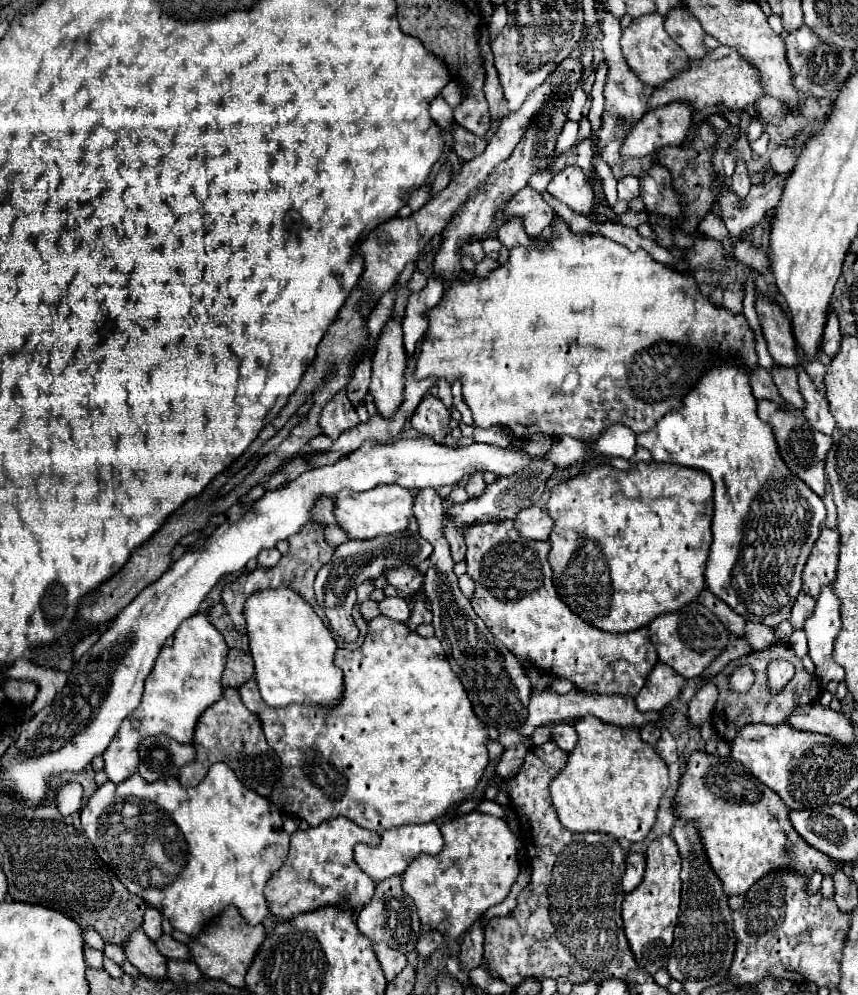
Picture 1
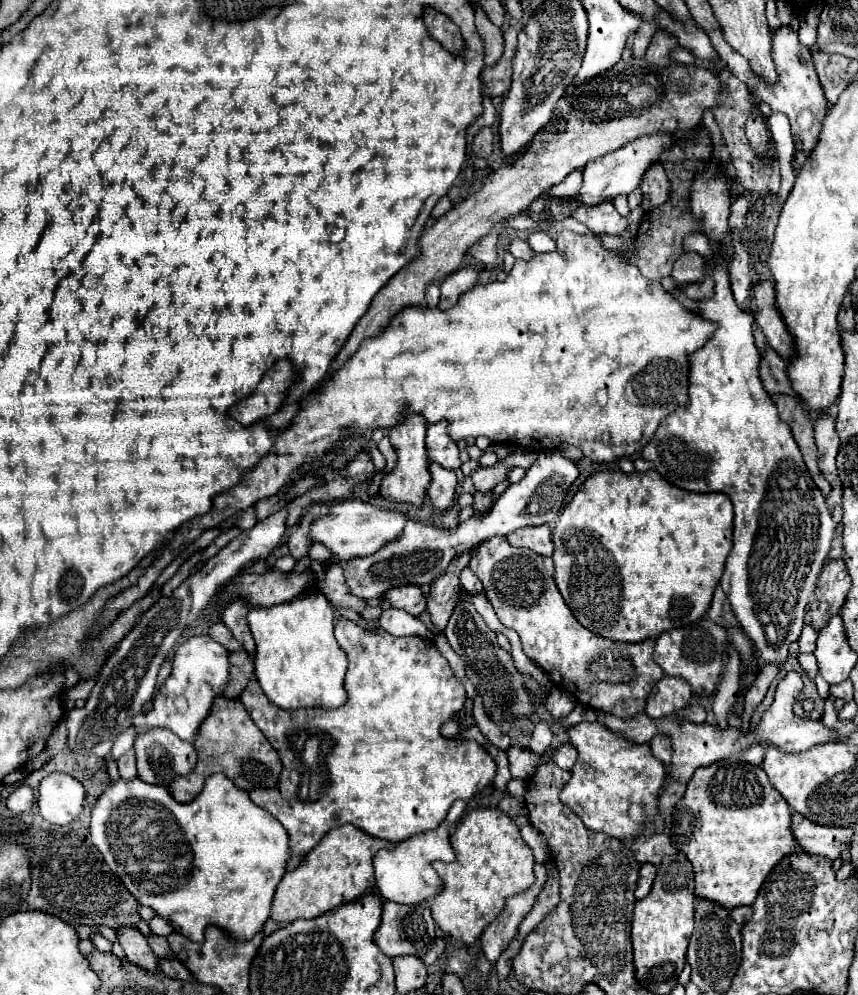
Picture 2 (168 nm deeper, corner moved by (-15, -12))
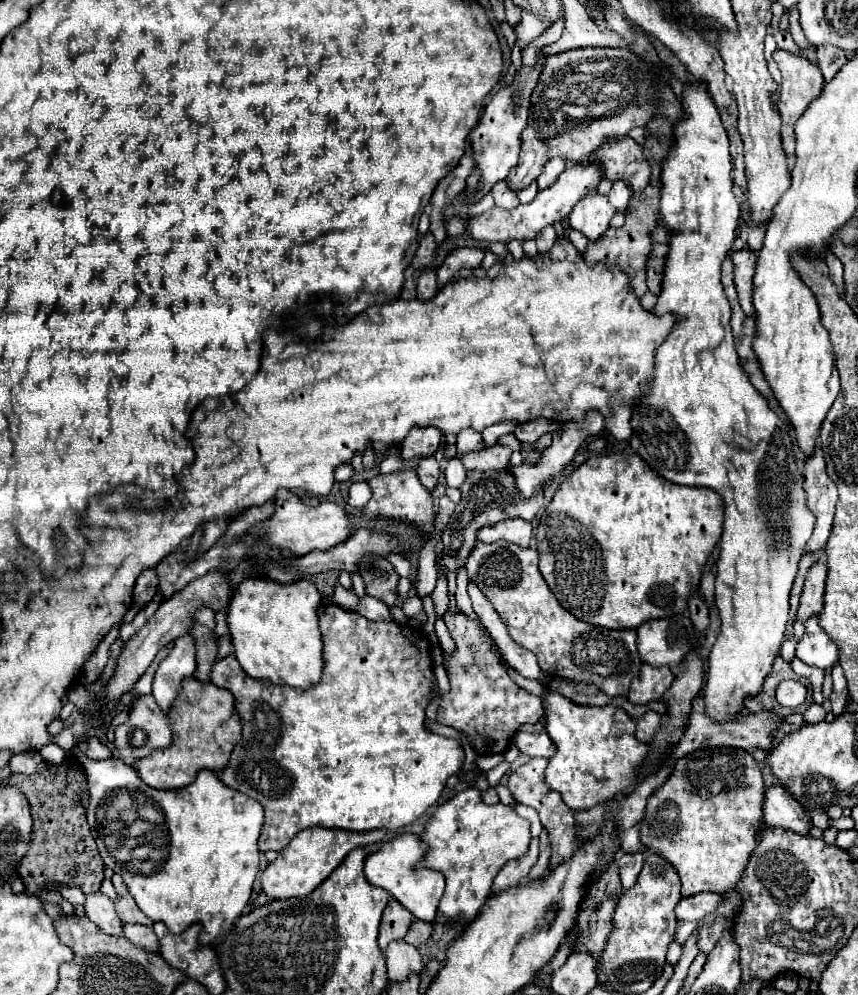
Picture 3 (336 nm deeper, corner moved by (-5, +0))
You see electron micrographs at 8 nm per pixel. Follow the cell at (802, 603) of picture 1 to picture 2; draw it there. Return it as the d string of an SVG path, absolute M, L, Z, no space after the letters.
M804 625L804 631L798 639L798 645L800 645L800 653L812 653L814 651L814 643L816 643L816 637L818 633L810 627L810 625Z

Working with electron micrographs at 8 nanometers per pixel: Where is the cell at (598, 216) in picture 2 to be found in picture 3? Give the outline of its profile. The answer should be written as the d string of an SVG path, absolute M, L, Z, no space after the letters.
M594 191L576 203L574 211L568 215L568 221L572 229L584 233L590 241L594 241L608 229L612 215L616 215L616 207L610 207L606 195Z

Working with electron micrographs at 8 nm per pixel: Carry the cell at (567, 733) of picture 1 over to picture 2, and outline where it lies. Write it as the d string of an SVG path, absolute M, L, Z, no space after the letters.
M566 743L566 745L560 745L560 747L554 749L554 753L552 753L552 761L554 761L558 767L570 771L570 769L574 767L574 763L576 763L576 749L570 747L568 743Z

